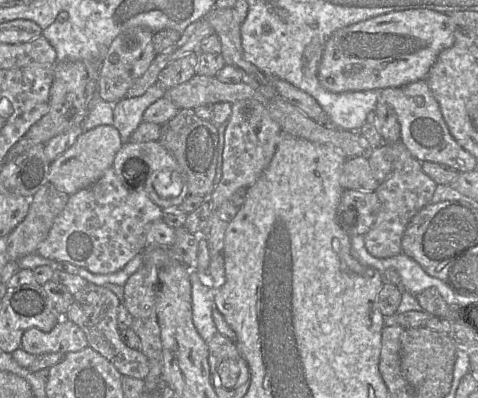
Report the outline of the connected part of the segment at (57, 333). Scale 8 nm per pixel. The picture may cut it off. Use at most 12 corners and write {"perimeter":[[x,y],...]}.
{"perimeter":[[64,316],[50,332],[30,328],[21,347],[34,356],[66,355],[87,346]]}

